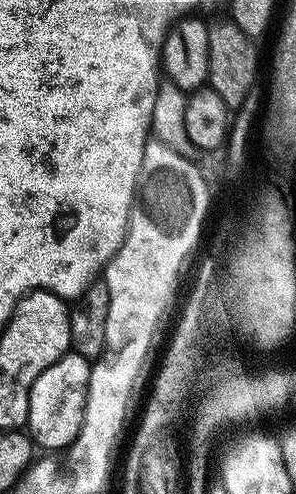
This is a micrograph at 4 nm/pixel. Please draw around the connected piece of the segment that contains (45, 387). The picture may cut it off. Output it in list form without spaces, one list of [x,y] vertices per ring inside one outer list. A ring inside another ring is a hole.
[[[69,353],[63,355],[58,361],[54,361],[54,365],[50,365],[50,369],[46,369],[46,373],[42,373],[38,377],[38,381],[34,381],[34,385],[30,389],[30,413],[28,414],[26,427],[30,432],[33,444],[37,448],[45,447],[48,450],[45,452],[60,453],[67,449],[78,437],[78,433],[82,429],[82,421],[84,420],[86,393],[88,392],[91,372],[92,363],[90,360],[81,355]]]

